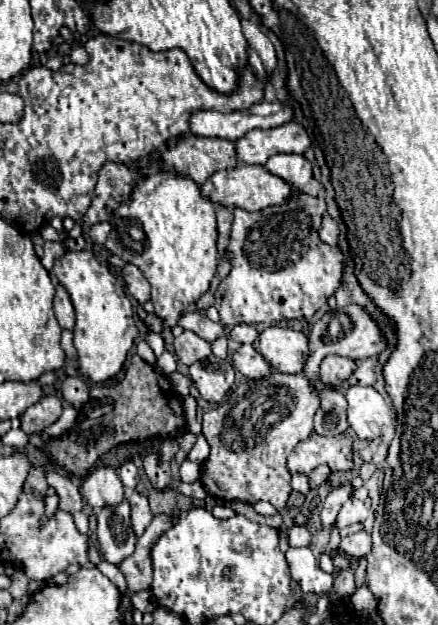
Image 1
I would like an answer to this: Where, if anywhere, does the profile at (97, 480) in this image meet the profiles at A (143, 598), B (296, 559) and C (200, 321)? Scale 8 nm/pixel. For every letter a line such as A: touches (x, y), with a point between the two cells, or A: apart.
A: apart
B: apart
C: apart

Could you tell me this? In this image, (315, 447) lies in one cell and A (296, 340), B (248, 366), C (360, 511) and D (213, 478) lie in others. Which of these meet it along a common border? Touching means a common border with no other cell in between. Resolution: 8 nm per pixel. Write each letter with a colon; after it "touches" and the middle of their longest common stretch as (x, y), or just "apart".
A: apart
B: apart
C: apart
D: touches (293, 450)

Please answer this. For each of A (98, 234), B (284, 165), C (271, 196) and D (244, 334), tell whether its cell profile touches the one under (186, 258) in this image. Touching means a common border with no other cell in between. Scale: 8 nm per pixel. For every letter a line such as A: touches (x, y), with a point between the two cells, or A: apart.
A: touches (109, 233)
B: apart
C: touches (206, 196)
D: apart

